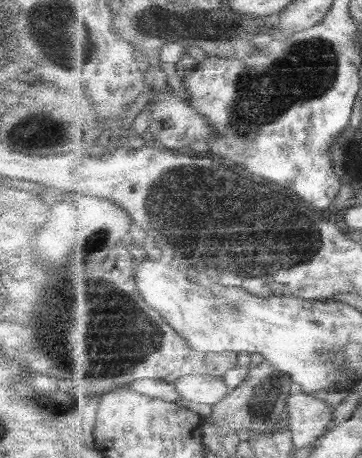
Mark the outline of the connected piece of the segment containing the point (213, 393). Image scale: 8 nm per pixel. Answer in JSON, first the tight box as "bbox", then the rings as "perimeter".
{"bbox":[174,376,232,405],"perimeter":[[[184,376],[174,384],[182,396],[200,404],[217,405],[232,391],[223,377],[215,376]]]}

